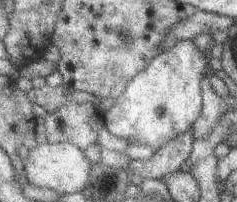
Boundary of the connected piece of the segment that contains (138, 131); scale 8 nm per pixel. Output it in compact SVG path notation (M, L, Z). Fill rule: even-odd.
M192 40L179 41L167 48L165 52L152 60L152 63L129 84L123 96L115 100L113 106L105 113L108 130L119 138L127 140L128 144L146 144L160 151L166 144L172 142L181 133L194 128L194 124L204 114L204 80L211 72L209 59L205 58L197 44Z

